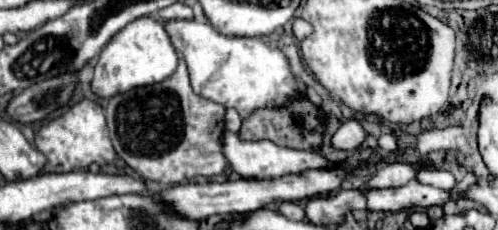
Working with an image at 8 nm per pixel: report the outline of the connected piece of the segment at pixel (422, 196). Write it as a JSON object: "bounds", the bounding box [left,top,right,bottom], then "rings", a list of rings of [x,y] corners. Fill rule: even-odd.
{"bounds":[367,180,451,212],"rings":[[[417,180],[401,188],[385,188],[385,190],[367,190],[367,210],[371,212],[399,212],[409,206],[429,208],[433,204],[445,204],[451,192],[439,190],[435,186],[423,186]]]}

